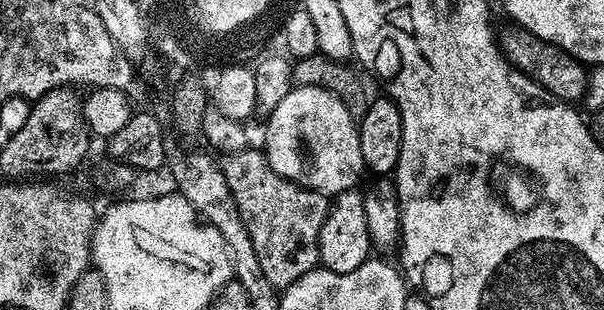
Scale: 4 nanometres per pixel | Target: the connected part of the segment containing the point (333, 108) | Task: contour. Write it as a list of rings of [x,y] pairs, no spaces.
[[[295,86],[284,100],[266,117],[267,133],[263,136],[262,147],[267,154],[269,166],[281,174],[281,178],[289,178],[302,188],[311,188],[325,197],[334,198],[342,192],[350,192],[356,187],[359,175],[364,175],[361,158],[361,142],[359,126],[349,114],[345,102],[324,88],[317,86]]]

